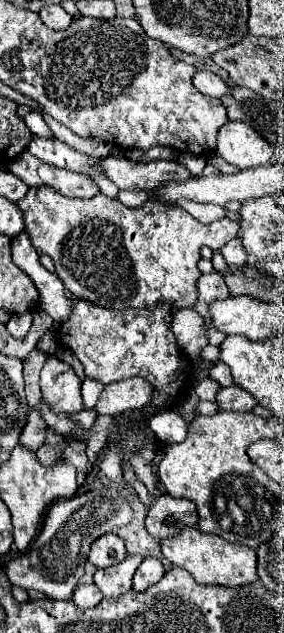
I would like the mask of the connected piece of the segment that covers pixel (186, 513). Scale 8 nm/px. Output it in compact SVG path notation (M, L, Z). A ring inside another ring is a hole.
M159 492L155 496L155 502L151 504L145 518L147 532L157 540L179 534L183 526L195 526L195 524L197 524L195 504L185 498L173 498L167 492Z

